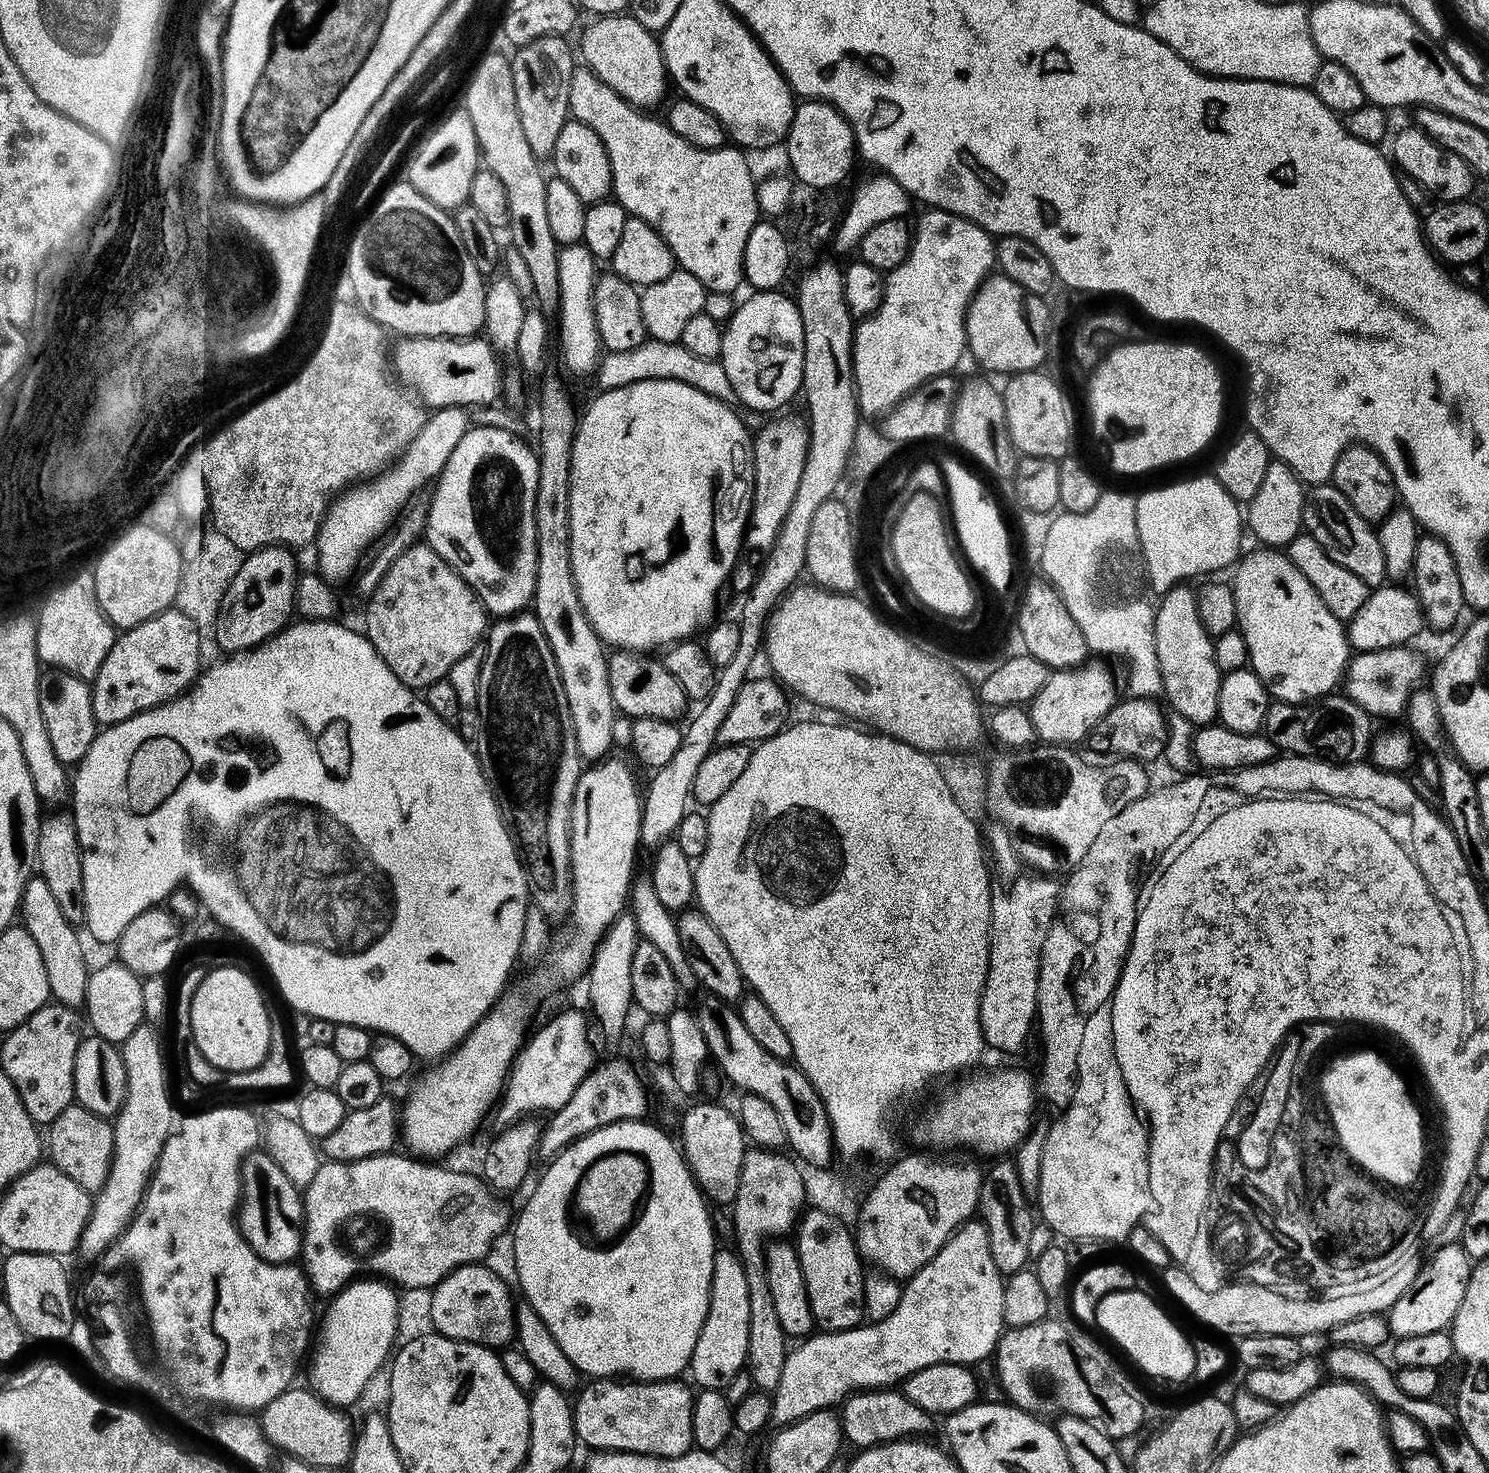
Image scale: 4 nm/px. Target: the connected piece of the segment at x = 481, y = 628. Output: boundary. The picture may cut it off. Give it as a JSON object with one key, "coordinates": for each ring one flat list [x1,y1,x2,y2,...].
{"coordinates":[[427,542,414,543,406,549,405,552,400,554,390,566,390,570,386,570,386,574,380,579,378,586,370,593,367,600,368,609,364,612,363,635,367,636,368,640,374,646,374,650,382,658,382,662,386,662,389,670,391,670,405,686,413,690,429,688,434,682,445,679,450,669,454,666,454,662,458,662,458,658,466,658,466,654,470,654,470,650,477,647,477,645,485,639,486,629,490,624,490,617,488,613,484,611,484,603,476,597,476,591,472,589]]}

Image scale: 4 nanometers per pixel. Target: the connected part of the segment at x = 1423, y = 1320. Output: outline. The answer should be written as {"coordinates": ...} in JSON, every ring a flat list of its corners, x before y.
{"coordinates":[[1460,1242,1444,1244,1429,1260,1425,1259,1406,1294,1402,1294,1402,1298,1398,1298,1386,1313,1389,1333,1399,1338,1445,1331,1458,1314,1458,1306,1462,1306,1462,1294,1466,1294,1466,1282,1472,1273,1473,1263]]}

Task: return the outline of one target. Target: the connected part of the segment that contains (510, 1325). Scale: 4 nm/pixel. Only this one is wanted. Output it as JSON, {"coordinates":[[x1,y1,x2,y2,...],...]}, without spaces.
{"coordinates":[[483,1263,464,1264,431,1289,432,1305,428,1312,439,1335,471,1344,482,1344,503,1350,516,1339,516,1304,512,1292,500,1276,495,1276]]}

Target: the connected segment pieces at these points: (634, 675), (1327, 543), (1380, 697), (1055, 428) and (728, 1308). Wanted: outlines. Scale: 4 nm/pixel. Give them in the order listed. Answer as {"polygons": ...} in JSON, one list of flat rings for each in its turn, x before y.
{"polygons":[[[616,650,608,657,610,674,610,694,614,698,617,713,628,715,628,718,658,718,659,720,679,721,684,707,690,704,688,695,678,686,678,678,666,670,659,659,648,660,647,655,627,650]],[[1331,482,1317,484,1307,489,1304,498,1304,526,1303,531,1313,536,1338,562,1338,566,1346,566,1350,574,1358,574,1362,582,1368,584,1369,589,1379,588,1388,580,1386,574,1386,558,1382,555,1382,542,1378,542,1376,528,1350,502,1346,502,1346,494,1338,490]],[[1411,647,1379,648,1373,652,1357,651,1348,661,1348,667,1344,670,1342,681,1343,695,1351,698,1362,710,1366,710,1373,718,1380,716,1403,717,1408,710,1408,699,1412,693,1421,687,1420,679,1424,676,1424,660,1416,652,1411,652]],[[1018,372,1007,377,1008,385,1003,385,1004,413,1008,423,1008,433,1017,453,1037,456,1047,460,1061,461,1069,455,1072,439,1076,436,1076,416,1068,405,1068,396,1044,373]],[[721,1247,714,1258,708,1313,694,1346,690,1373,701,1389,724,1390,748,1359,750,1338,750,1286,746,1286,746,1270,739,1255,731,1247]]]}

